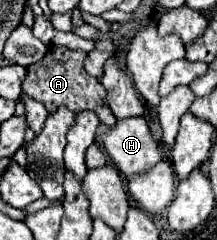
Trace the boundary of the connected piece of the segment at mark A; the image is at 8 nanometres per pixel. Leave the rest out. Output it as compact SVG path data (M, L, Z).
M50 47L48 53L40 61L26 67L26 77L22 81L22 89L24 89L24 93L32 95L34 99L40 99L50 113L56 111L56 107L60 107L60 105L66 105L74 113L88 109L88 111L96 111L98 119L102 123L106 123L108 127L112 127L116 123L116 117L112 115L112 111L106 103L106 91L96 77L92 77L84 71L82 63L84 63L84 51L80 51L80 49L74 51L68 47Z

